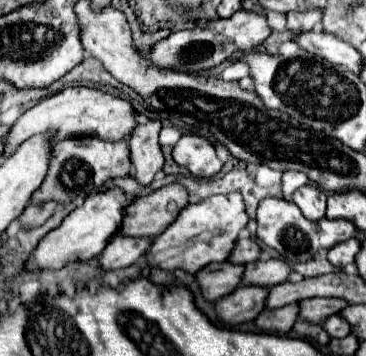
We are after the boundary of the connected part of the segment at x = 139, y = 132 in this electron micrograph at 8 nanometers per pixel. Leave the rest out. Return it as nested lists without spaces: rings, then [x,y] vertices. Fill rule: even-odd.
[[[150,120],[146,124],[138,124],[136,132],[130,136],[130,160],[132,160],[132,176],[138,184],[148,186],[154,176],[164,166],[164,156],[158,144],[160,120]]]

